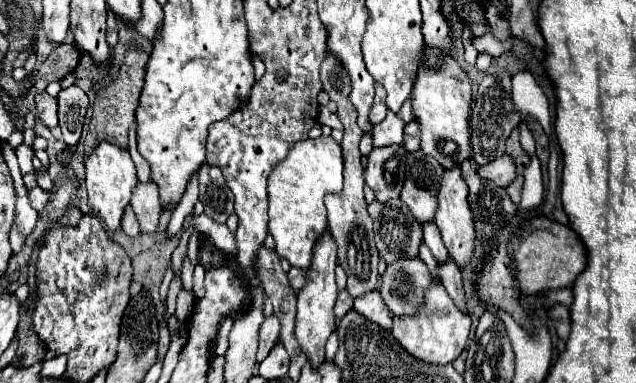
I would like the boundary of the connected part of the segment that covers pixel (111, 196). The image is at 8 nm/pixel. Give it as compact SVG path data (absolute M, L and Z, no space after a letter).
M102 140L86 158L86 188L88 188L88 204L92 212L106 224L108 230L120 228L122 212L130 202L136 180L136 168L126 148L114 146Z

